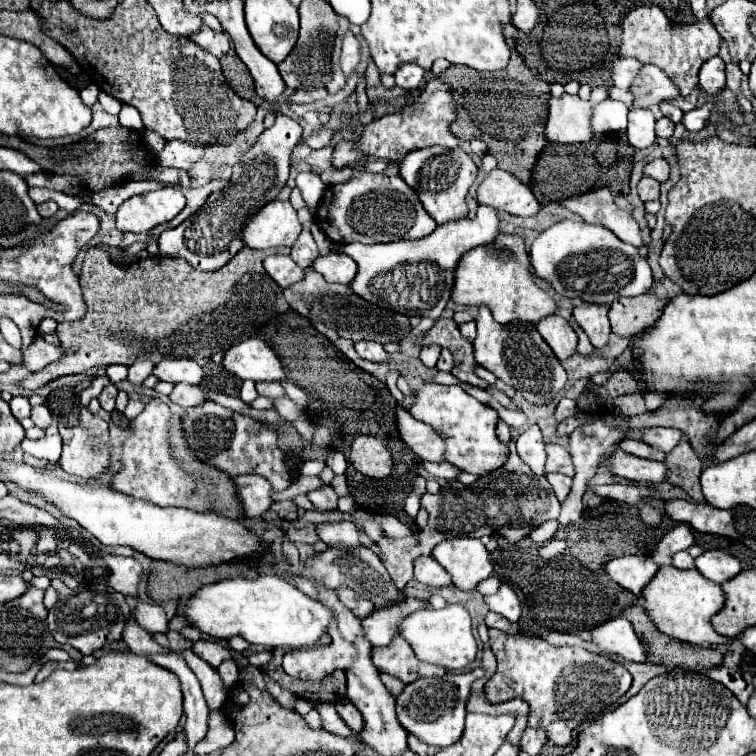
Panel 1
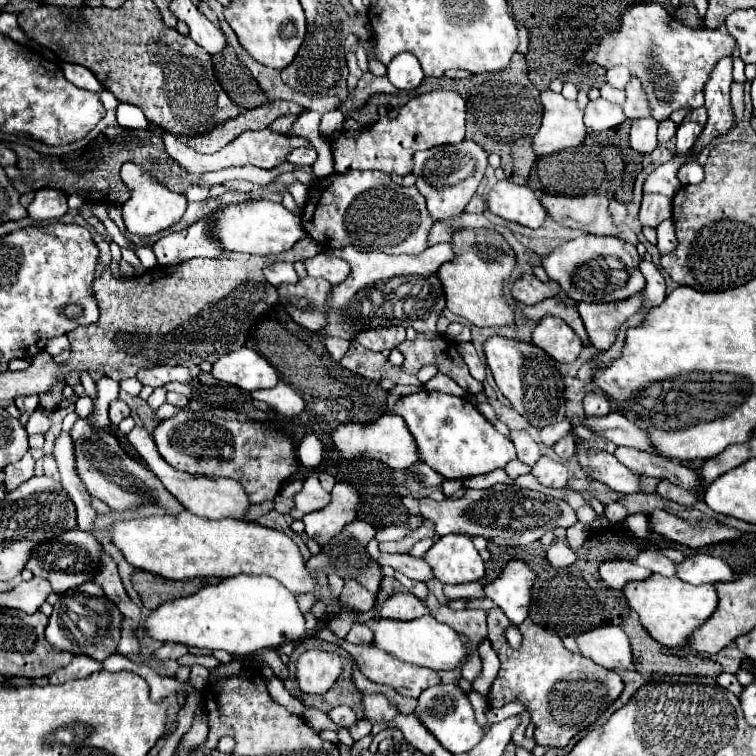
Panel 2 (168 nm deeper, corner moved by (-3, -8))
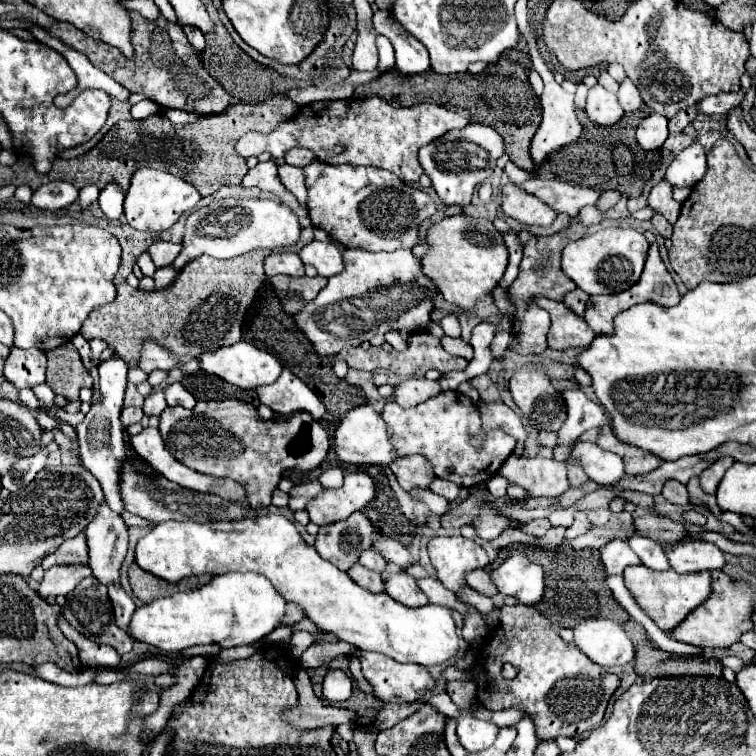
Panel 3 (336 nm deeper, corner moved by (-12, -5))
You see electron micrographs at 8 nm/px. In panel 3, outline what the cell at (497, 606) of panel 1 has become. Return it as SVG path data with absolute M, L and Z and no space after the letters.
M516 552L502 566L492 570L490 580L500 594L514 596L526 606L534 606L544 592L544 570L524 552Z

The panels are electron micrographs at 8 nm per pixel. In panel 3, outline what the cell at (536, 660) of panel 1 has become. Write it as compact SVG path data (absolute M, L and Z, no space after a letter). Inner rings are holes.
M502 606L500 612L500 624L496 626L488 642L480 646L480 660L470 668L470 674L476 682L478 702L488 710L518 708L520 712L528 714L536 726L538 740L554 740L556 736L580 736L588 730L598 728L602 724L608 700L620 684L620 678L616 674L606 672L598 664L592 664L592 660L586 654L582 654L576 646L564 642L552 628L550 620L542 616L534 606ZM504 662L510 662L518 668L516 678L504 680L500 676Z

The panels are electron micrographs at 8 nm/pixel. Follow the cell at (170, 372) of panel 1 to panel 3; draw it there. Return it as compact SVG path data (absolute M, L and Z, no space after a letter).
M144 340L138 366L148 374L152 370L166 370L168 372L172 368L178 368L178 358L174 352L168 352L164 346L154 344L154 340Z

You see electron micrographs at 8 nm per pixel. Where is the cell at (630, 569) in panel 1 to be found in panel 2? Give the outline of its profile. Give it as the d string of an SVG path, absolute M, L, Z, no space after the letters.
M613 559L613 561L603 561L599 567L599 575L601 579L613 587L613 589L623 589L627 583L633 581L641 581L641 579L649 579L651 571L647 571L645 567L639 567L633 561L623 561L623 559Z

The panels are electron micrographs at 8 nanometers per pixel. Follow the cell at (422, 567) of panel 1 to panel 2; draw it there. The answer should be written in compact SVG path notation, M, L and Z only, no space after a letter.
M381 553L377 561L381 567L389 565L389 567L401 571L403 575L407 575L409 579L415 579L415 581L427 583L429 579L435 579L435 575L433 575L433 571L425 559L413 559L409 555L397 555L397 553L395 555Z

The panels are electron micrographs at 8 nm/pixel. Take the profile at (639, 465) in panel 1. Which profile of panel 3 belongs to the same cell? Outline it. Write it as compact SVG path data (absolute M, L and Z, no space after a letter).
M576 442L568 460L576 460L590 480L600 486L614 484L624 476L624 462L614 452L598 448L594 442Z

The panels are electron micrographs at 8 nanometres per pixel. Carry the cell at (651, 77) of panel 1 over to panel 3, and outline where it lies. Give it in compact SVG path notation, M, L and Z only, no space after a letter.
M626 78L622 84L620 84L620 90L618 90L618 102L622 106L624 112L634 112L642 106L642 98L640 98L640 92L636 90L636 86Z

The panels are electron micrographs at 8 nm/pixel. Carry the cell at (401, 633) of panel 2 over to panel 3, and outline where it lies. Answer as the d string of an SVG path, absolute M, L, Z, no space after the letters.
M276 514L246 518L238 522L160 522L156 524L136 546L136 562L142 570L164 578L168 582L178 582L188 576L200 574L226 574L226 572L258 572L264 574L286 598L286 602L294 602L304 610L304 616L310 618L322 634L334 634L338 640L344 640L358 650L380 652L396 662L416 662L420 666L442 664L452 658L458 650L458 628L452 618L452 608L444 608L438 604L426 604L420 608L408 608L386 592L368 592L360 588L346 572L338 570L332 562L326 562L312 546L308 546L296 526Z

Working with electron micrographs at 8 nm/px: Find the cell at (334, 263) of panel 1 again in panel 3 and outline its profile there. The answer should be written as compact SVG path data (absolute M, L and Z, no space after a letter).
M312 240L310 244L306 244L300 252L298 252L300 260L304 264L312 264L320 276L334 276L338 272L342 272L344 264L342 264L342 254L338 250L338 246L334 242L318 242Z

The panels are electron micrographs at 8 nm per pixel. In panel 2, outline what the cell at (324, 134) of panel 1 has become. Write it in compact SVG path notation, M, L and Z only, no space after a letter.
M311 145L299 147L299 149L291 151L289 157L287 157L287 161L289 161L289 163L295 163L295 165L313 165L315 159L317 159L317 151L315 151L315 147L311 147Z

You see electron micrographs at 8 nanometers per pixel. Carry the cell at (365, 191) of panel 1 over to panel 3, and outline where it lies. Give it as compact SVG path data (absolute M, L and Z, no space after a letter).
M312 160L304 168L304 176L312 224L346 248L362 248L368 252L414 248L418 242L418 226L438 210L428 192L408 186L396 174L376 166L330 166Z

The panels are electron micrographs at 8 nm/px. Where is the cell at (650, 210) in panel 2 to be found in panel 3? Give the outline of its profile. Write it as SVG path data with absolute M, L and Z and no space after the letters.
M658 212L654 214L654 218L652 218L652 224L654 224L654 228L664 236L664 238L670 238L672 236L672 224L664 218L664 216L660 216Z

